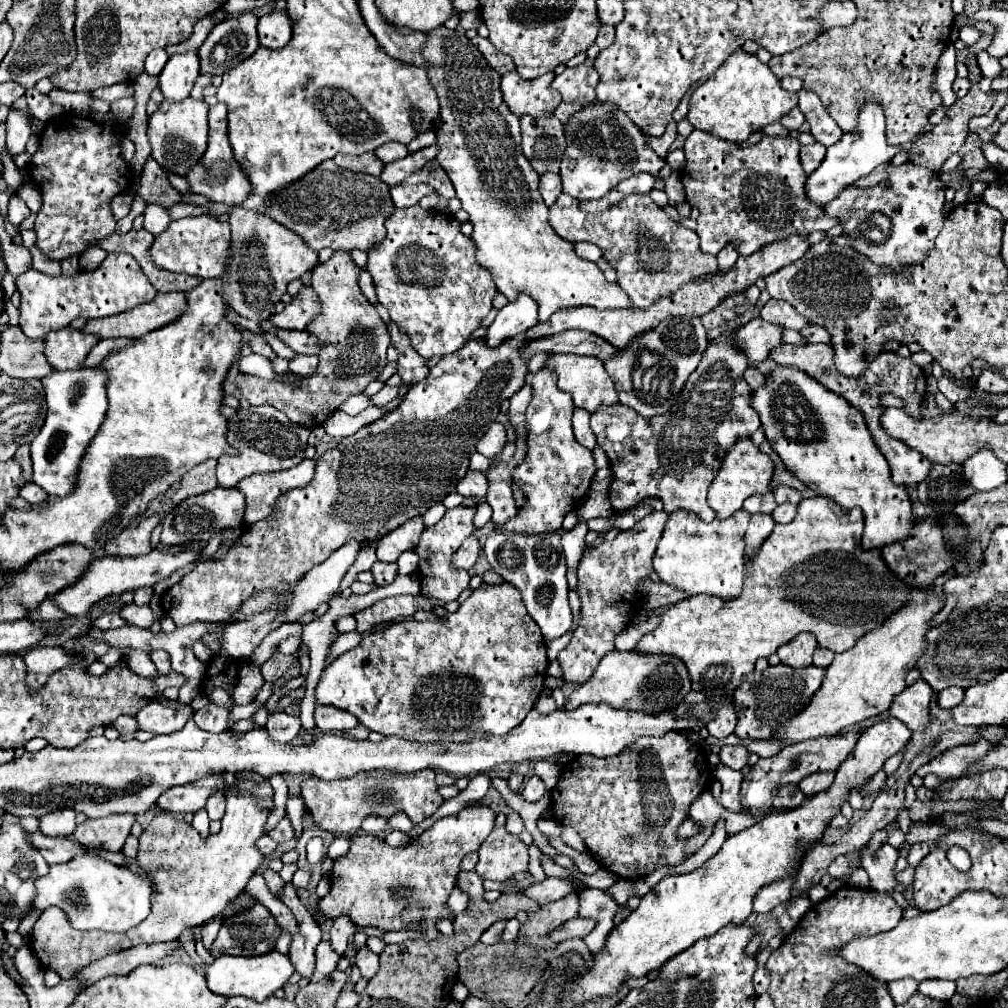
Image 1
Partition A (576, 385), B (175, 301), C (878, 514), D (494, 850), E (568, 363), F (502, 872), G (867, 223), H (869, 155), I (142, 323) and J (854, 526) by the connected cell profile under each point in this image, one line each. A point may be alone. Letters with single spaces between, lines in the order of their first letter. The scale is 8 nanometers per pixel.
A E
B I
C
D F
G
H
J

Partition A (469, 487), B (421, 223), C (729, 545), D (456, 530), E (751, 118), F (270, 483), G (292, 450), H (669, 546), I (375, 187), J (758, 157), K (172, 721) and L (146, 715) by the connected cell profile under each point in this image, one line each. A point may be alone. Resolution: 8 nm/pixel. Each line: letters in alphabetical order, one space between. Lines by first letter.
A
B
C H
D
E
F
G
I
J
K L

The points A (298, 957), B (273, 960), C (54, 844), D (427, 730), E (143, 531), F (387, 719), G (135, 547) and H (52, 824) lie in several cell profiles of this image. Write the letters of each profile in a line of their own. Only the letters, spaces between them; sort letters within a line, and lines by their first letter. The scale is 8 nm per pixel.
A
B
C
D F
E G
H

